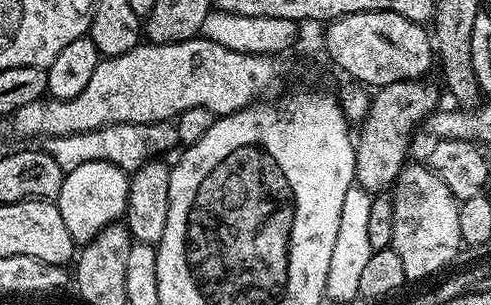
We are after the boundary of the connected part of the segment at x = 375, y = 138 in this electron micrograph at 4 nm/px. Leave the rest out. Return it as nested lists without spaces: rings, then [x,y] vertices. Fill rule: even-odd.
[[[427,81],[394,82],[378,87],[370,95],[371,106],[358,127],[355,142],[355,181],[368,194],[379,195],[394,186],[396,176],[408,161],[407,145],[411,142],[415,125],[418,122],[420,125],[440,105],[440,87]]]

